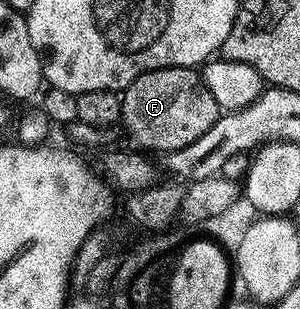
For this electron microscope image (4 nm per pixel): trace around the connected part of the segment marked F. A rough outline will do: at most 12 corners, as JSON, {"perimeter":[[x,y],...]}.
{"perimeter":[[192,66],[140,74],[121,122],[146,151],[178,150],[219,116]]}

